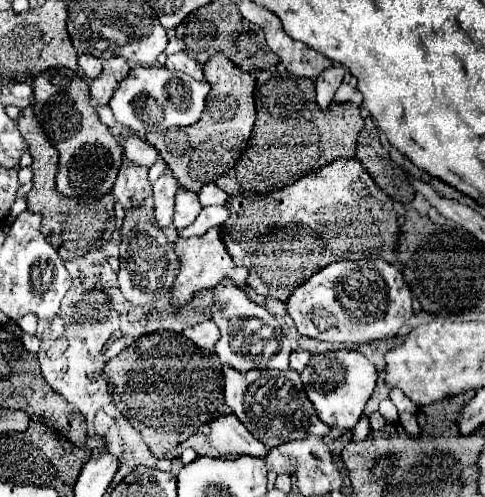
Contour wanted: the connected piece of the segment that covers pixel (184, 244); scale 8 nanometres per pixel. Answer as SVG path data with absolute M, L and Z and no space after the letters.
M222 225L212 227L208 233L204 233L200 237L188 237L188 239L178 237L174 241L174 251L178 253L178 259L180 259L180 273L174 279L174 285L170 287L172 289L170 303L174 309L190 303L194 293L218 287L222 279L230 279L238 287L246 285L248 271L246 271L246 267L242 267L242 271L240 271L240 265L236 265L234 259L230 257L230 253L226 251L226 245L222 243Z

